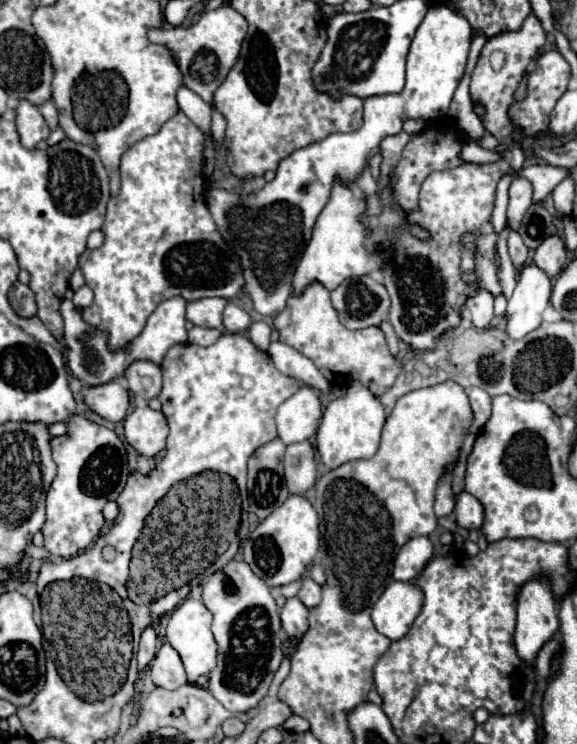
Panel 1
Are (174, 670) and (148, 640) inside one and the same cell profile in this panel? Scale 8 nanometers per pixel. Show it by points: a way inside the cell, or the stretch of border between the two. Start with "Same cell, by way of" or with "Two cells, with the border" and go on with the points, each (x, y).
Two cells, with the border (147, 671), (149, 668), (149, 664), (152, 662), (152, 659), (155, 657), (155, 654), (157, 653), (157, 648), (159, 645)

